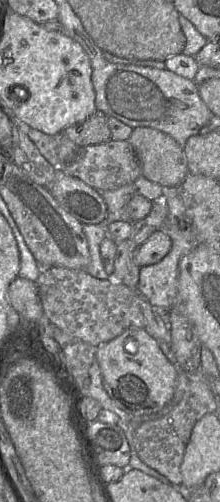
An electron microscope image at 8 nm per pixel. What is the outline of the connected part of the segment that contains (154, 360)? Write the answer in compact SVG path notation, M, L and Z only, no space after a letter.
M131 327L96 347L104 389L114 403L131 416L157 413L174 397L179 368L163 354L145 328Z

